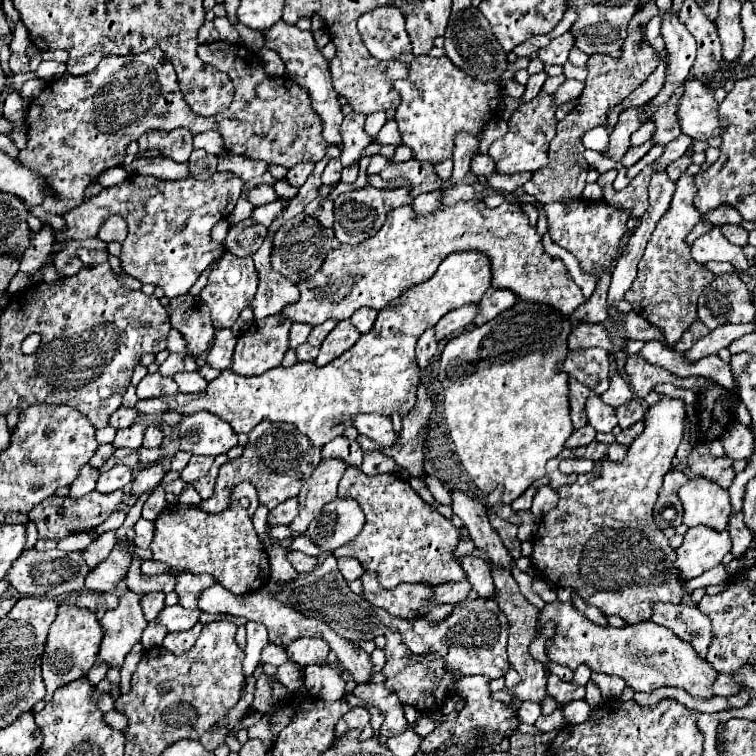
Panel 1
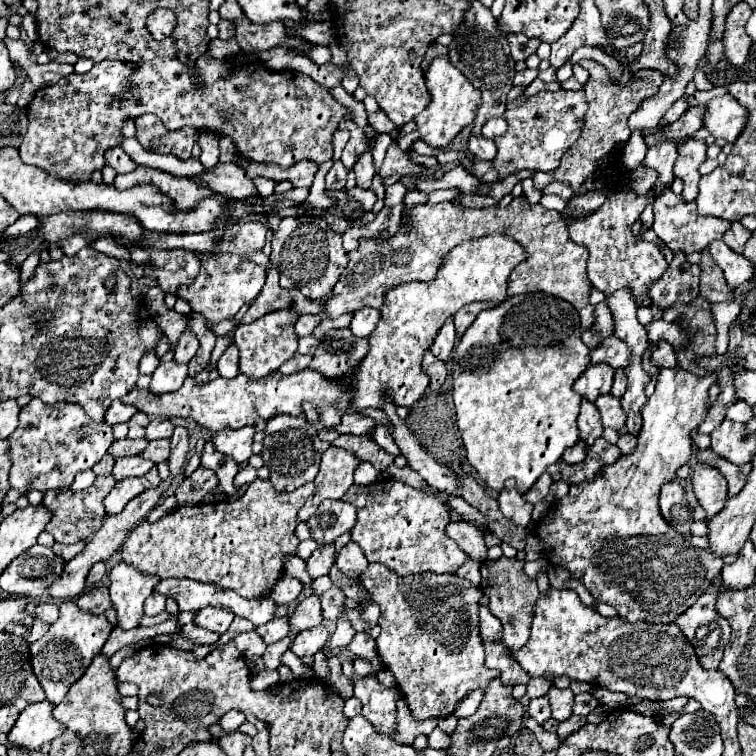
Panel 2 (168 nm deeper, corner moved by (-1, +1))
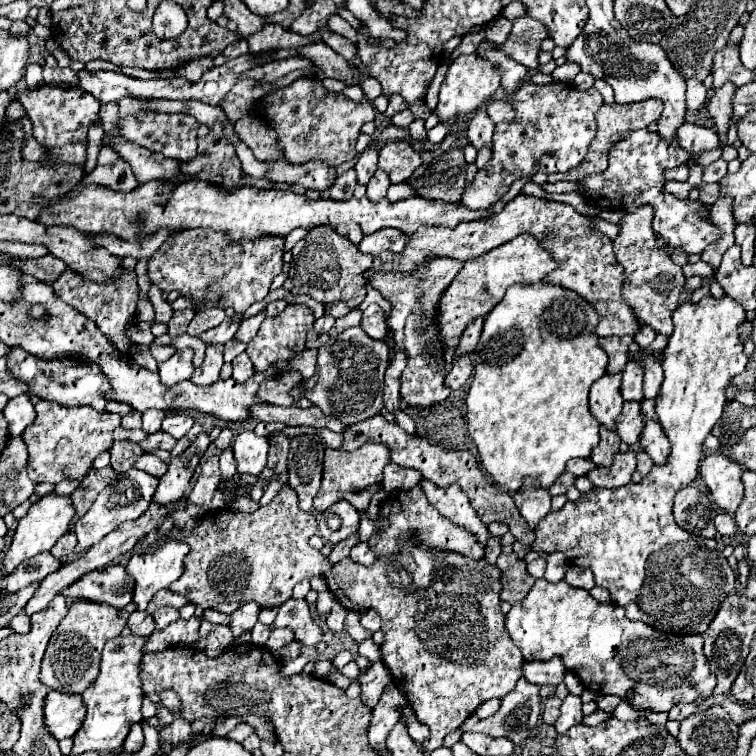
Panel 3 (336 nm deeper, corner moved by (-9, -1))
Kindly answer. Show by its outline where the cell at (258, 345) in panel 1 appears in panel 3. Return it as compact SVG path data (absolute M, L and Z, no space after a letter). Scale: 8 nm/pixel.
M288 304L286 310L274 318L266 318L258 330L258 334L248 342L246 354L250 356L256 372L266 372L268 368L272 368L274 362L278 360L290 360L292 356L296 356L298 352L302 352L306 346L306 334L314 324L314 314L308 306L304 304Z

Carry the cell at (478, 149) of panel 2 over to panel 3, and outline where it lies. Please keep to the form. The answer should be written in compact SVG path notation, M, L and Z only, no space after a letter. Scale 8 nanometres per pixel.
M476 112L467 125L467 138L478 150L482 146L492 146L494 122L488 118L486 112Z

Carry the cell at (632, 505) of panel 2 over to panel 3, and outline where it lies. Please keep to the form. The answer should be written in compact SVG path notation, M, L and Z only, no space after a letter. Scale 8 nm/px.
M708 294L700 302L680 304L674 312L674 334L670 336L664 350L662 394L656 398L660 426L672 442L668 464L654 466L640 484L622 486L618 490L596 488L590 494L582 494L578 502L566 502L564 508L552 510L534 530L536 540L532 550L546 554L562 552L569 564L590 568L596 578L596 586L610 590L612 600L626 608L626 616L630 620L642 620L662 632L704 634L712 622L712 616L716 616L720 604L724 602L724 596L732 592L736 582L736 576L724 554L718 550L716 540L698 536L694 538L692 534L684 532L674 520L672 506L674 496L698 476L702 444L722 416L726 406L724 390L730 384L730 378L740 374L748 364L748 356L744 354L744 340L740 340L738 332L738 326L744 320L746 310L730 296L716 300L712 294Z

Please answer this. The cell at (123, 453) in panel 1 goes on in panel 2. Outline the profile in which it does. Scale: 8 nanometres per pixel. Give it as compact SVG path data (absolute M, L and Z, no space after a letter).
M152 440L148 442L146 450L140 454L140 458L146 458L150 462L164 462L170 456L170 440Z

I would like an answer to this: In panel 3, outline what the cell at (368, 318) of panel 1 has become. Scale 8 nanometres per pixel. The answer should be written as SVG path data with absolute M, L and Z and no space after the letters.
M370 304L364 312L362 312L362 330L374 338L374 340L384 340L386 336L386 322L384 322L384 312L378 304Z

